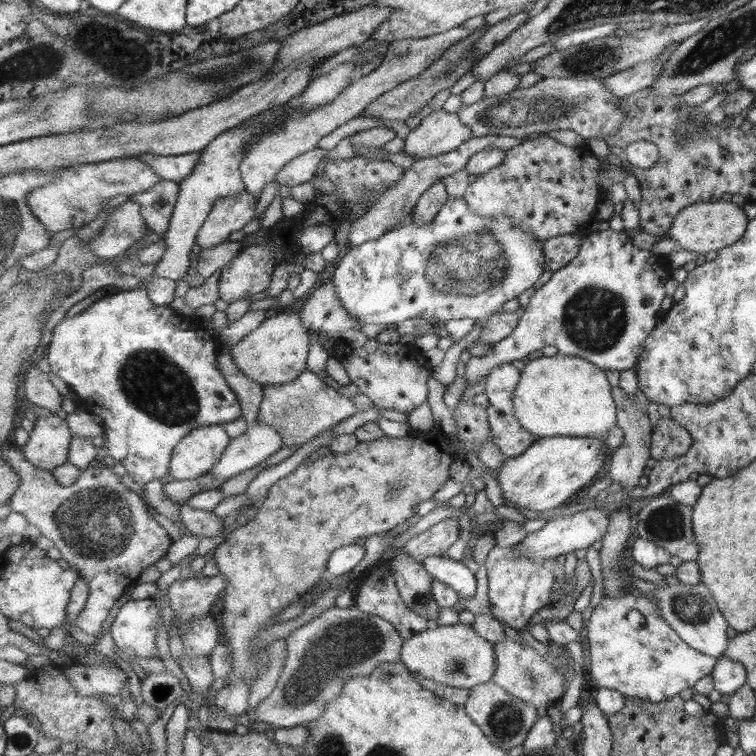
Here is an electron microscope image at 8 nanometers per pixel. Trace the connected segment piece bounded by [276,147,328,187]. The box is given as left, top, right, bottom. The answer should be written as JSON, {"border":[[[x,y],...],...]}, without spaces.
{"border":[[[318,147],[316,150],[310,150],[302,156],[298,156],[290,164],[286,164],[286,168],[276,176],[278,184],[292,187],[310,182],[312,178],[318,175],[318,170],[320,170],[327,153],[327,150]]]}

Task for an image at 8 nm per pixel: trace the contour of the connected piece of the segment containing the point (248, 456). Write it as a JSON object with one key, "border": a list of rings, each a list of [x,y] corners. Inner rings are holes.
{"border":[[[256,421],[246,435],[233,438],[222,459],[212,468],[216,481],[228,481],[269,460],[284,448],[282,436],[272,427]]]}

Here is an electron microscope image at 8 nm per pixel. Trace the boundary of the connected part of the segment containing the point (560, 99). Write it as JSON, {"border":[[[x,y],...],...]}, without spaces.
{"border":[[[543,78],[537,84],[526,90],[517,89],[507,95],[482,98],[478,102],[460,109],[458,115],[464,123],[474,129],[474,136],[488,136],[494,134],[527,135],[535,137],[547,134],[550,131],[574,131],[588,142],[590,138],[606,140],[606,136],[618,132],[618,128],[624,124],[626,113],[620,109],[620,102],[624,98],[616,97],[605,84],[603,78],[592,78],[590,80]]]}

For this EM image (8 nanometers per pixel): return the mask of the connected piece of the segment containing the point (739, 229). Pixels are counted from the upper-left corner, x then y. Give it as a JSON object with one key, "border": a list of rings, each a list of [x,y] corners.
{"border":[[[727,201],[701,202],[686,206],[673,219],[666,237],[674,240],[680,249],[706,255],[733,245],[742,238],[749,220],[743,207]]]}

